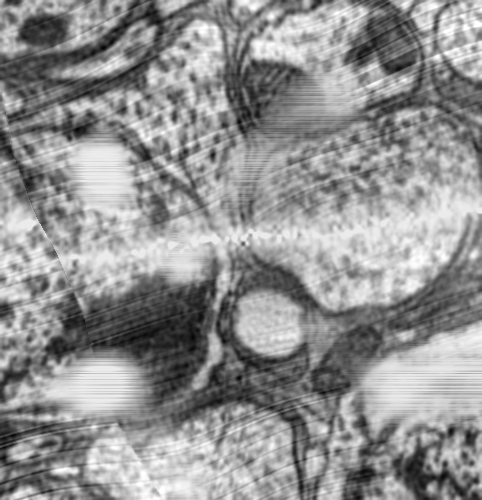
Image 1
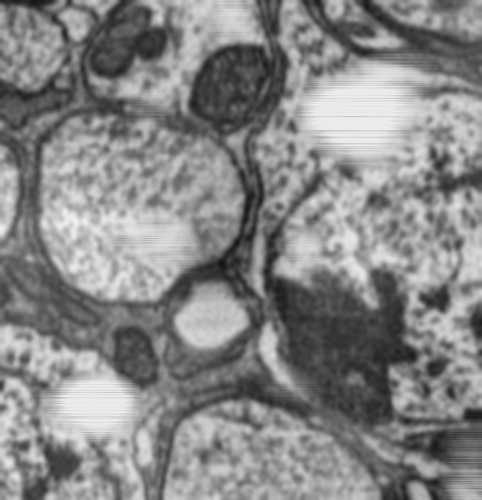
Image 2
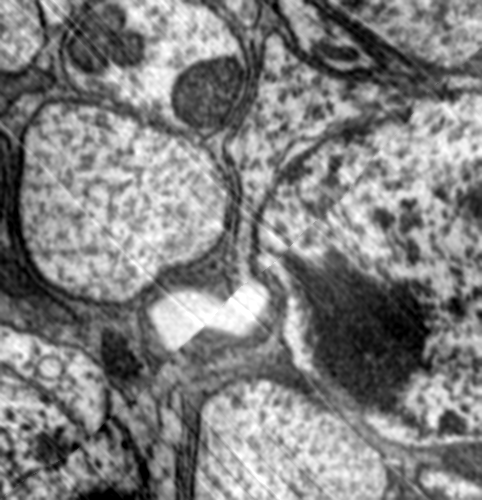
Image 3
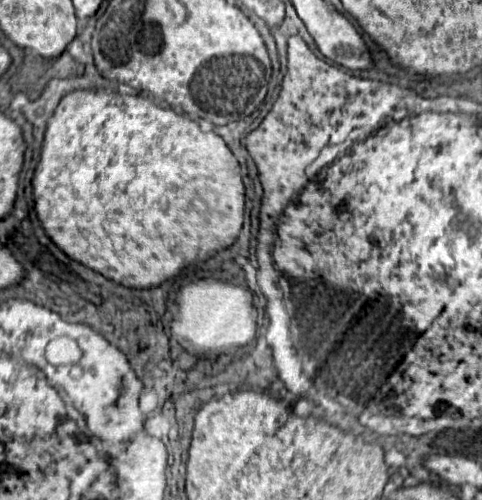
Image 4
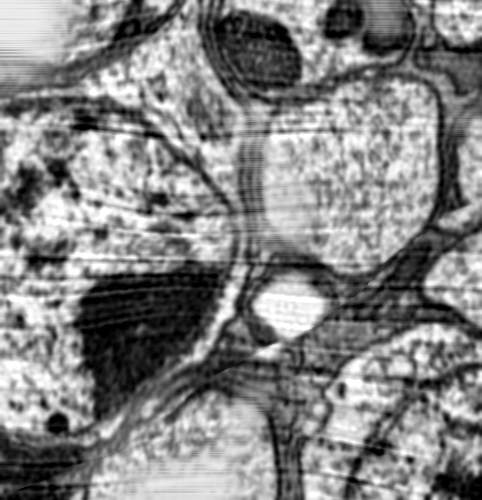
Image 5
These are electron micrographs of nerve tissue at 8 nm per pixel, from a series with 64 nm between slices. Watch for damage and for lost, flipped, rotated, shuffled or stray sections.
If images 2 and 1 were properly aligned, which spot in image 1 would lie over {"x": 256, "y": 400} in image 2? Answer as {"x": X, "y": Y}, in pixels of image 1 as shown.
{"x": 225, "y": 403}

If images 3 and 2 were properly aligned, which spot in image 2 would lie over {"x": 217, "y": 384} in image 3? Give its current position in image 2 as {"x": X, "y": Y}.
{"x": 197, "y": 405}

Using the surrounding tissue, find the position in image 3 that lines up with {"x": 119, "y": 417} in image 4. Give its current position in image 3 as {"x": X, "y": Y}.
{"x": 136, "y": 411}

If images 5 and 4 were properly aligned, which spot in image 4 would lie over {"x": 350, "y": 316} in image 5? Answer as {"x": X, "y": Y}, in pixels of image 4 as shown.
{"x": 113, "y": 304}

